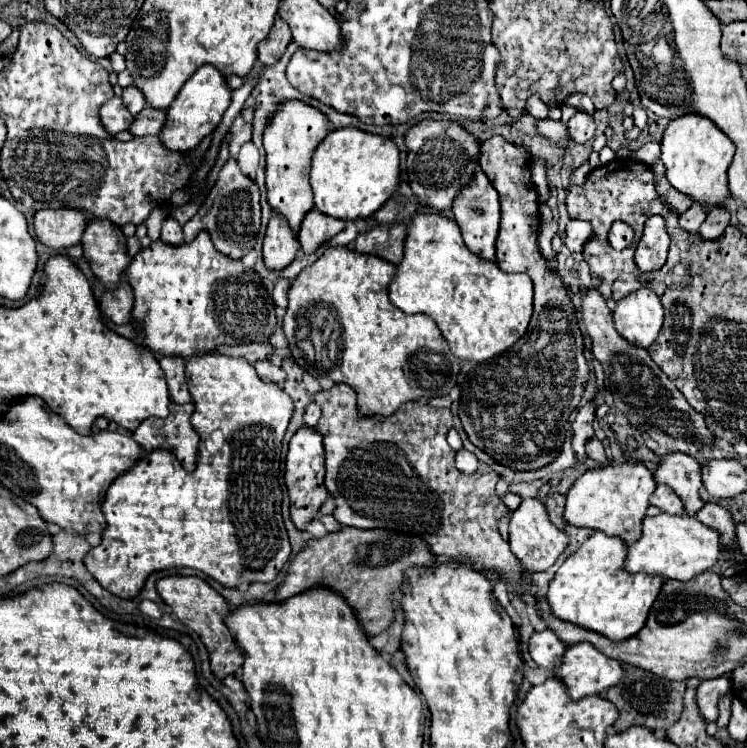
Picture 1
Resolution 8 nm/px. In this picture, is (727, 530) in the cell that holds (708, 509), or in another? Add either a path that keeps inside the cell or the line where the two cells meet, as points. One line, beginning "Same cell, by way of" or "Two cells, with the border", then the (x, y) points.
Same cell, by way of (719, 516)

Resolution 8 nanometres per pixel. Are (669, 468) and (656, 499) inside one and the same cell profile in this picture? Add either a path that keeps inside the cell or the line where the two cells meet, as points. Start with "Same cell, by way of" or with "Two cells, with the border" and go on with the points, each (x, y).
Two cells, with the border (657, 484), (670, 486), (670, 489), (673, 489), (675, 494), (681, 497), (685, 505), (686, 515)

